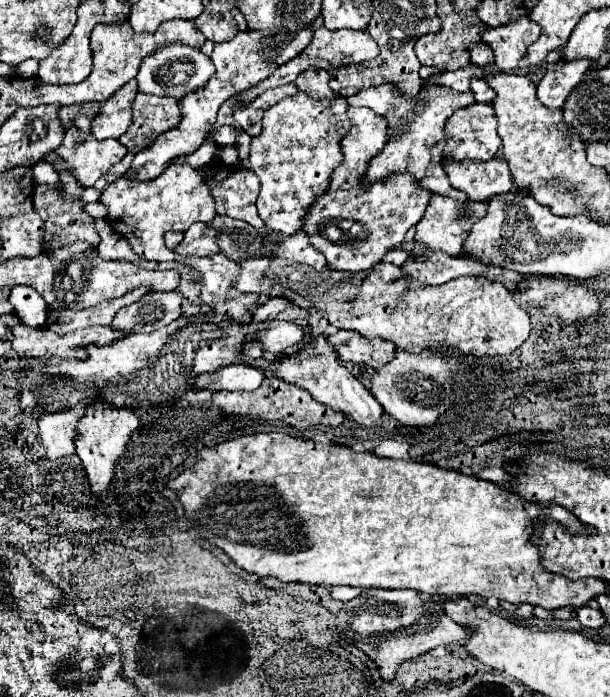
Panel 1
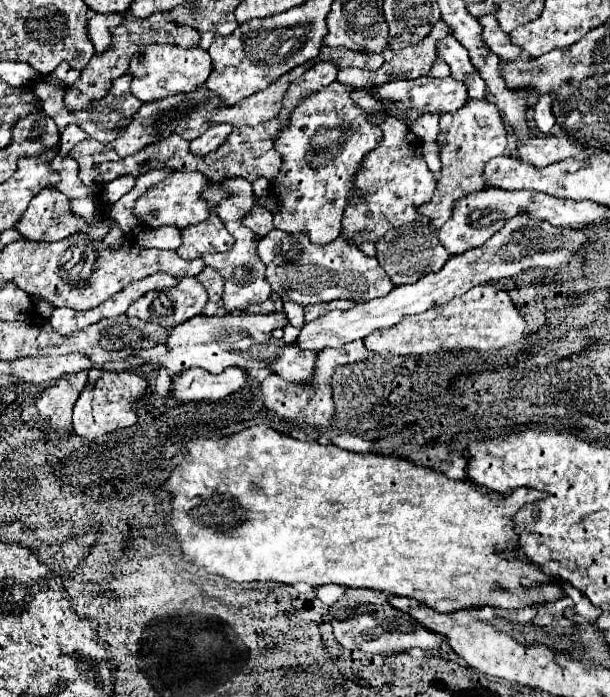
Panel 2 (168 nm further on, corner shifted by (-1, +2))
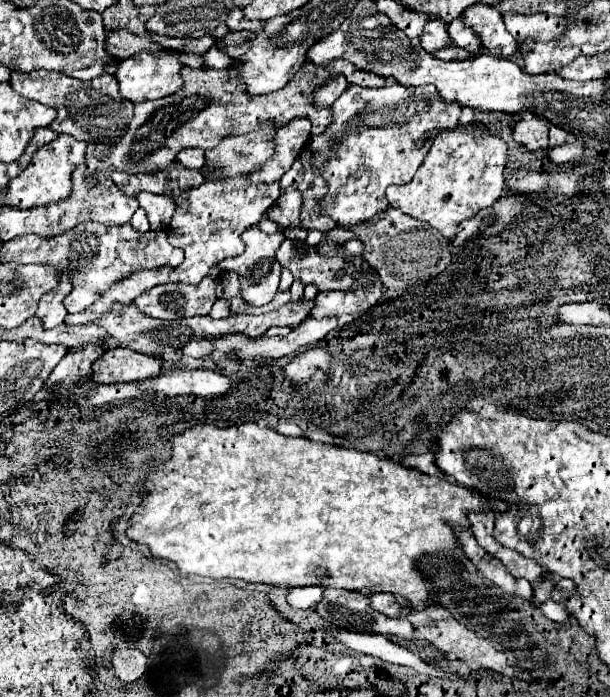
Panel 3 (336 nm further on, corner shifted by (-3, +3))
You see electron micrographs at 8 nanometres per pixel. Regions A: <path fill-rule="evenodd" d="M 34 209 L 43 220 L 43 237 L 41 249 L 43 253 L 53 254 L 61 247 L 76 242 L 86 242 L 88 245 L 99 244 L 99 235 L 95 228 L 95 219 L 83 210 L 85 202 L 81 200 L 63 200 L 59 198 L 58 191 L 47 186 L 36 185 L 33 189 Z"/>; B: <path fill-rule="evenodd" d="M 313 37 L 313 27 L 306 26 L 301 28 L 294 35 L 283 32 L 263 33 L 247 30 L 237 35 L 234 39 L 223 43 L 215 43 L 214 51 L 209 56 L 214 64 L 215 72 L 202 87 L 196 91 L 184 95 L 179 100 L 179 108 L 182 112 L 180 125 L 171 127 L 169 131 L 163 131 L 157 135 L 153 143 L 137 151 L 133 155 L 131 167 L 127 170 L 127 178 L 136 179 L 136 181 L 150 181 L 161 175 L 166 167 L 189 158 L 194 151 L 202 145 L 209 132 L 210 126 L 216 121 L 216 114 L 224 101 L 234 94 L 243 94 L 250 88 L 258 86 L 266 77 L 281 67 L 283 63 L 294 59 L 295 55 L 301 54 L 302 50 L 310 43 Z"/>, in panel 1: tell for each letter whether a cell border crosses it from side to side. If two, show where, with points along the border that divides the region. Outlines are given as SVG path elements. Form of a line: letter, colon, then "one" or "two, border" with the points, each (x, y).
A: one
B: one

